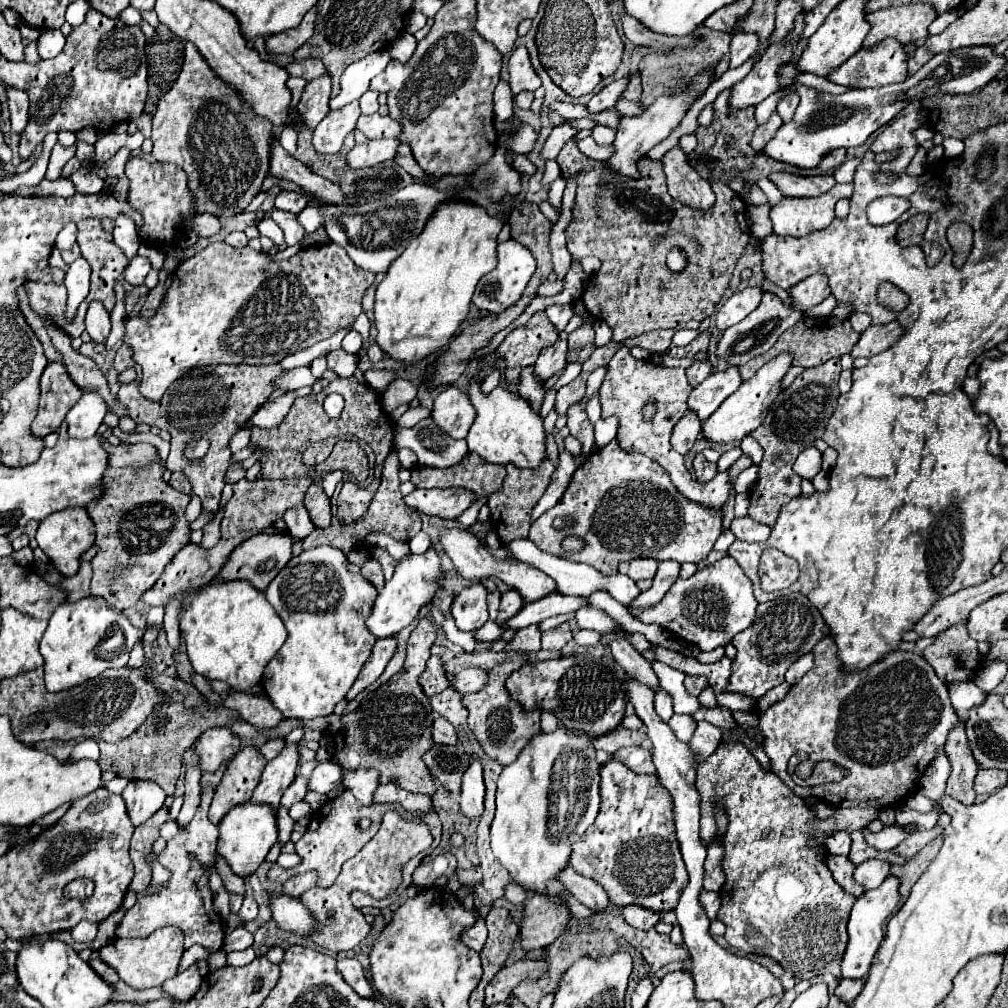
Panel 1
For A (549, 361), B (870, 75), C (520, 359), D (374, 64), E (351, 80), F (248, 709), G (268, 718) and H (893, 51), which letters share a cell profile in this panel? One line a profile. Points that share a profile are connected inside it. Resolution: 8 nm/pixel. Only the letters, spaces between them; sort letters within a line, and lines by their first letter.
A
B H
C
D E
F G

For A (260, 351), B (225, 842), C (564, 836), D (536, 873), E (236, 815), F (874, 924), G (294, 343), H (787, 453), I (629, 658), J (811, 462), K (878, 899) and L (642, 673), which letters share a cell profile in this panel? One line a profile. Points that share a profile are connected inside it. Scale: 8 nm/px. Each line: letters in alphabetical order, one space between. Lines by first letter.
A G
B E
C D
F K
H
I L
J

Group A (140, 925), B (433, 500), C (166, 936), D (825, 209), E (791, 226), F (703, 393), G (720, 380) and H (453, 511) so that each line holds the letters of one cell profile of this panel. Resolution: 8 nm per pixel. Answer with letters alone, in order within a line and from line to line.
A
B H
C
D E
F G

